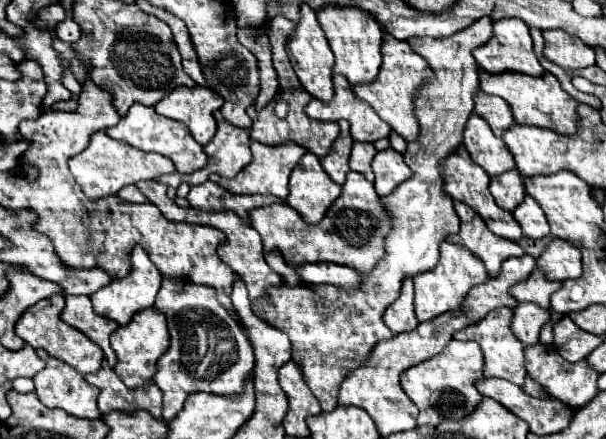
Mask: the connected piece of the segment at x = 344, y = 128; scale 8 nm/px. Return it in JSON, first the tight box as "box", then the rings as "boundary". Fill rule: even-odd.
{"box":[322,119,354,185],"boundary":[[[342,119],[342,121],[338,121],[338,125],[340,125],[340,135],[336,137],[332,151],[322,159],[322,167],[334,179],[334,183],[344,185],[346,175],[350,173],[348,159],[350,159],[350,151],[352,151],[354,141],[352,141],[350,131],[348,131],[348,121]]]}

